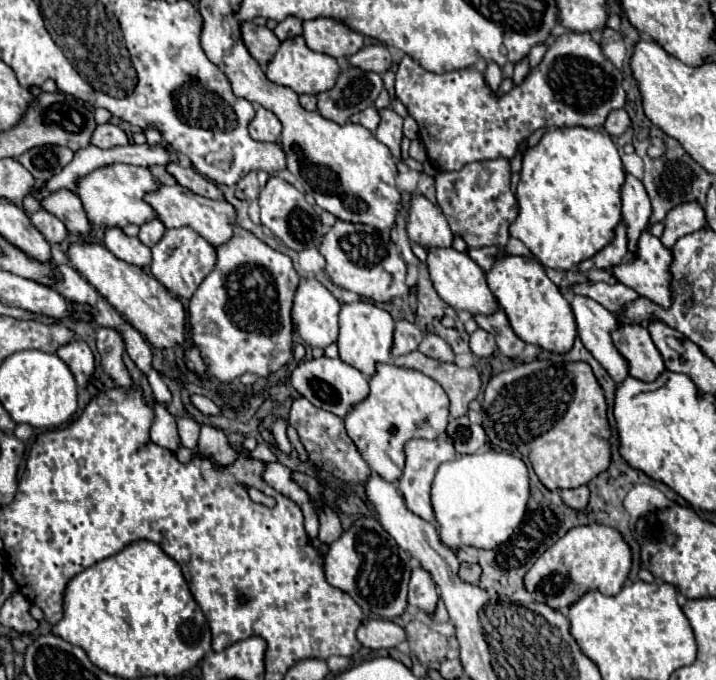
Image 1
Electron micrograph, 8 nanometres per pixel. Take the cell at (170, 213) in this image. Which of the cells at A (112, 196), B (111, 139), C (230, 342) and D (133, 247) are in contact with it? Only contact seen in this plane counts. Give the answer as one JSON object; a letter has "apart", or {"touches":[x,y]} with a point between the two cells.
{"A":{"touches":[149,203]},"B":"apart","C":{"touches":[230,238]},"D":"apart"}

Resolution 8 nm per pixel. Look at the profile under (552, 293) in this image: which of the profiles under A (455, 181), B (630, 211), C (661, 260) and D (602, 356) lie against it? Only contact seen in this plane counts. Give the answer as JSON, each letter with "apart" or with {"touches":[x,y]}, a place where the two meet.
{"A":{"touches":[486,246]},"B":"apart","C":"apart","D":{"touches":[574,318]}}

